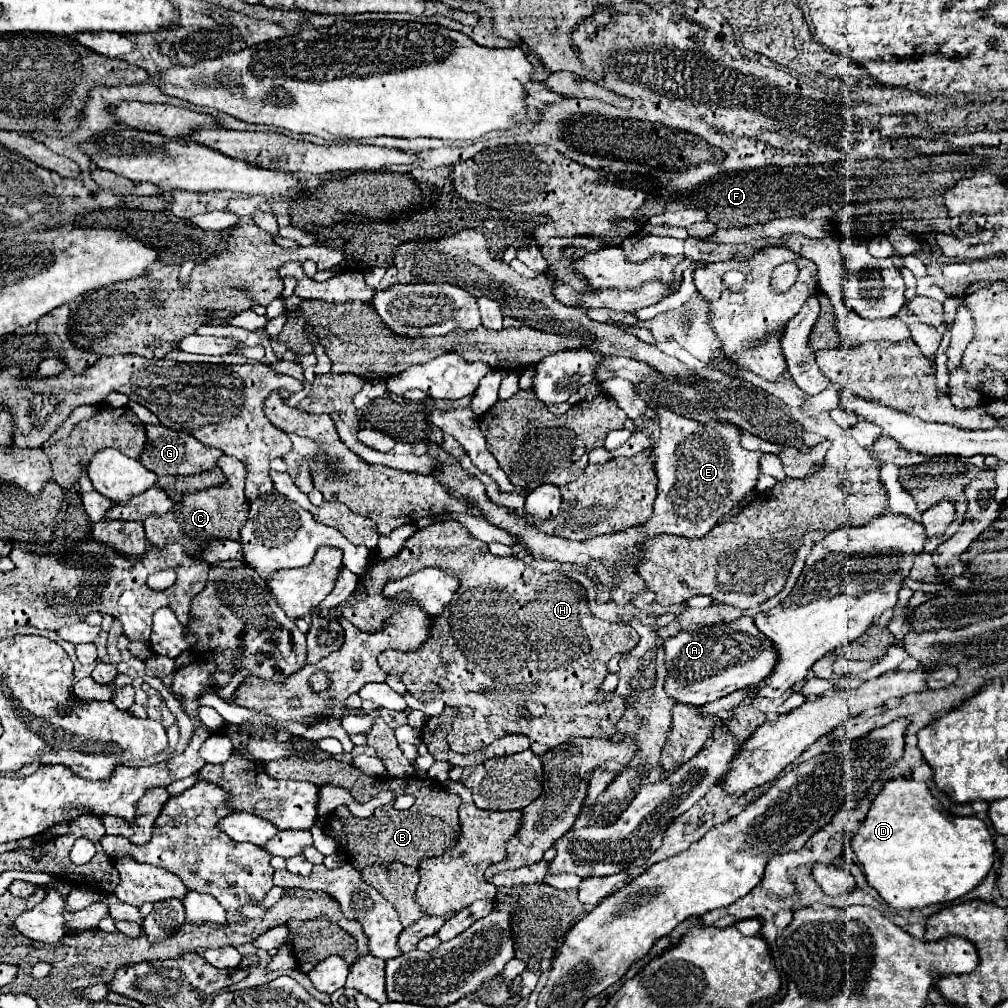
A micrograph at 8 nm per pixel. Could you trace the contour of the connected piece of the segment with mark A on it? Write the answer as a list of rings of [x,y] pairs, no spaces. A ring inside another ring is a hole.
[[[742,616],[732,622],[712,624],[710,628],[680,630],[676,636],[664,642],[666,678],[664,690],[668,698],[678,704],[702,706],[714,702],[740,688],[756,686],[762,682],[776,664],[776,652],[772,642],[754,626],[752,618]]]

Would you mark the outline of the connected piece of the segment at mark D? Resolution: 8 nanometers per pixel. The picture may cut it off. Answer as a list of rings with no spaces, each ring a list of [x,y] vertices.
[[[912,778],[888,780],[866,812],[866,818],[854,834],[846,838],[848,848],[862,866],[868,884],[898,910],[914,910],[930,904],[952,902],[962,894],[974,890],[990,872],[994,862],[994,842],[980,818],[974,816],[952,816],[943,809],[939,801],[930,794],[926,782]]]

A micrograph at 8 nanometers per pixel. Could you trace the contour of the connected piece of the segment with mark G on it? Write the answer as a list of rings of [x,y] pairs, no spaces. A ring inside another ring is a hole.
[[[146,426],[146,446],[142,450],[140,462],[152,470],[158,476],[188,476],[188,474],[200,474],[204,470],[210,470],[216,466],[218,458],[222,456],[220,450],[208,448],[190,434],[178,432],[178,430],[168,430],[166,426]]]

